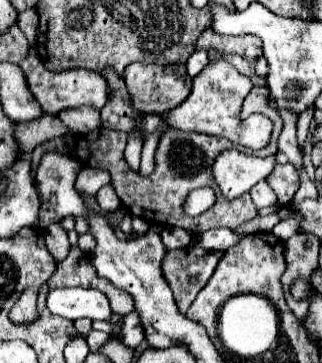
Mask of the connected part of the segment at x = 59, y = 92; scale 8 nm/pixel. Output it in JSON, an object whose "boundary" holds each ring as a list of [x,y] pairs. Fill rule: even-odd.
{"boundary":[[[31,49],[29,57],[19,63],[19,67],[25,73],[25,81],[27,81],[29,91],[33,93],[33,97],[39,101],[41,109],[47,115],[59,115],[63,109],[75,109],[81,105],[103,109],[103,105],[107,103],[107,93],[105,93],[107,81],[99,73],[93,73],[87,69],[73,69],[73,71],[63,71],[63,73],[45,71],[45,67],[41,65],[41,61],[33,49]]]}

